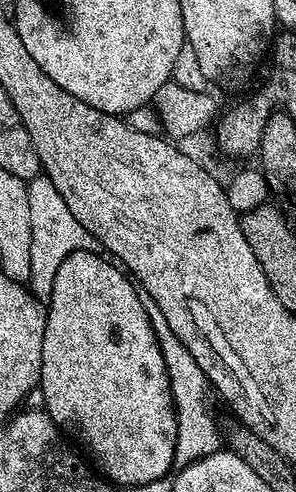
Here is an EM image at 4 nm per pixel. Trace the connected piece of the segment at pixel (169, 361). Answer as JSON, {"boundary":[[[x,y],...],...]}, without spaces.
{"boundary":[[[142,294],[142,303],[148,312],[148,320],[152,324],[156,340],[160,344],[160,352],[164,356],[164,368],[168,372],[170,391],[174,397],[176,424],[178,425],[174,460],[179,467],[184,467],[189,462],[195,462],[223,449],[224,434],[218,431],[218,422],[214,419],[213,408],[210,407],[212,387],[210,381],[204,376],[200,364],[196,364],[196,360],[192,360],[192,352],[188,352],[188,348],[184,348],[184,344],[180,344],[180,336],[176,336],[176,332],[172,332],[172,327],[168,325],[168,320],[164,320],[164,312],[160,312],[156,300],[152,300],[152,296]]]}

